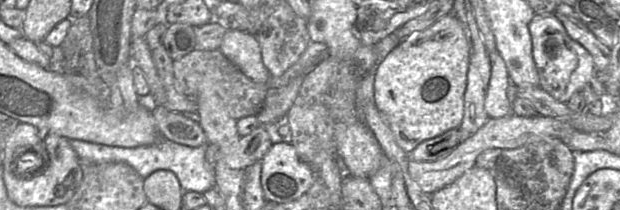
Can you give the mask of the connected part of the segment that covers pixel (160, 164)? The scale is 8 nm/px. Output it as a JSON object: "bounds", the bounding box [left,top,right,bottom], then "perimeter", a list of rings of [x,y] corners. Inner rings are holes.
{"bounds":[69,137,216,194],"perimeter":[[[162,137],[154,144],[133,148],[107,146],[77,139],[69,139],[69,141],[78,157],[84,162],[125,162],[132,166],[143,178],[157,170],[170,170],[175,173],[184,191],[195,191],[204,194],[207,190],[216,186],[214,165],[209,165],[205,160],[206,146],[189,147]]]}

